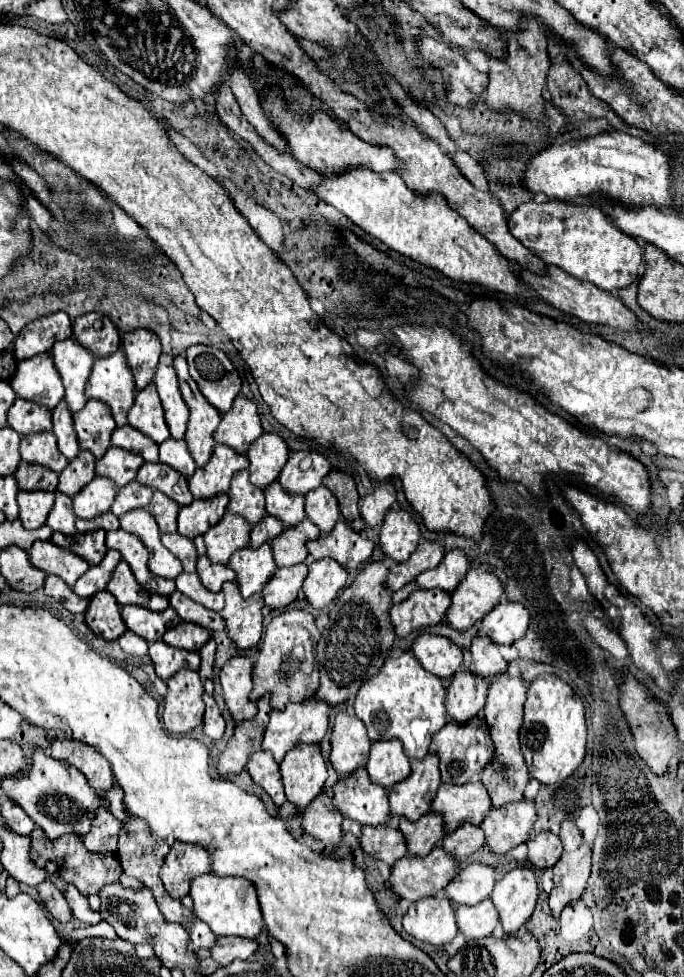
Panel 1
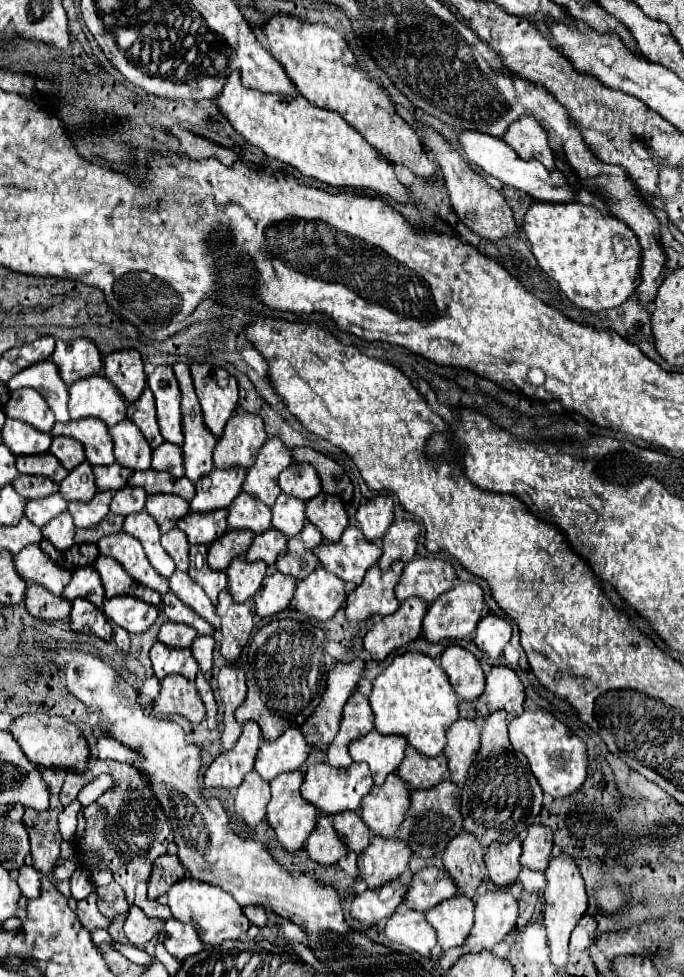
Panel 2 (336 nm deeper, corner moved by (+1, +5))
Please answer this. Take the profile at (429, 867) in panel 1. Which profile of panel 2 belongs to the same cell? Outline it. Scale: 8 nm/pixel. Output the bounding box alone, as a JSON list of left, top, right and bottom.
[350,879,406,925]

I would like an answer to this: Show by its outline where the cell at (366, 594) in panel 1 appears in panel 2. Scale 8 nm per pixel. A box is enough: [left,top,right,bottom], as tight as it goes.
[300,659,364,751]

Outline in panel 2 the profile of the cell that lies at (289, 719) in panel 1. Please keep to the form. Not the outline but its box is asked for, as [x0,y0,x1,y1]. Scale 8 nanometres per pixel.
[254,727,310,781]

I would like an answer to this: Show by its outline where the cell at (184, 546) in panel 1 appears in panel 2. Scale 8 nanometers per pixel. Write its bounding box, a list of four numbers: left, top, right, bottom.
[162,529,188,571]

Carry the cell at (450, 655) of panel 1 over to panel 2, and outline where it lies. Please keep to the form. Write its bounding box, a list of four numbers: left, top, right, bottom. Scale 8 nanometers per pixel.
[440,645,484,701]

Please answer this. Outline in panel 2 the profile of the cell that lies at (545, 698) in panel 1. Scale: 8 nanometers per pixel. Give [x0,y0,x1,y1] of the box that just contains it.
[510,709,586,799]

